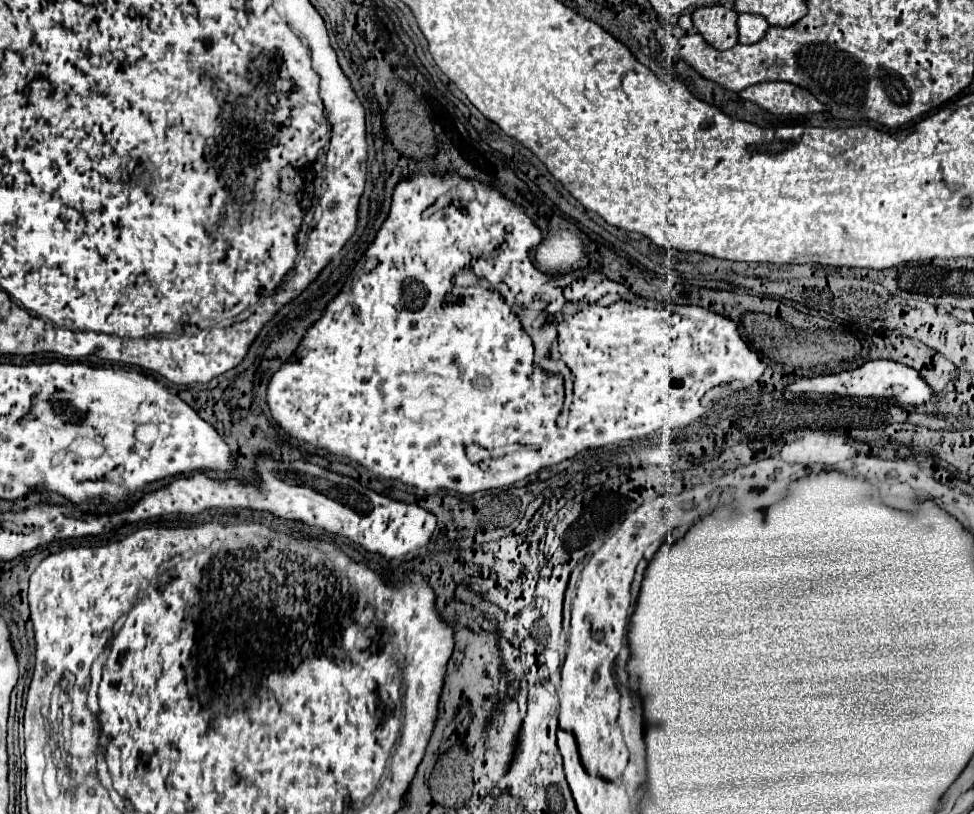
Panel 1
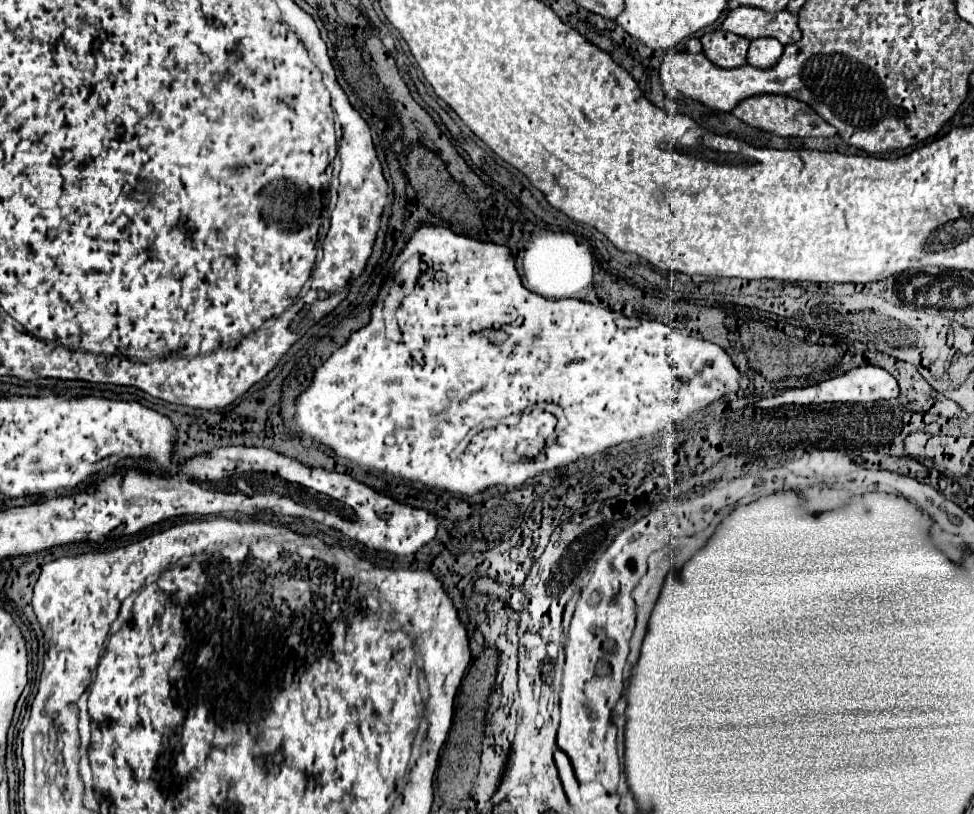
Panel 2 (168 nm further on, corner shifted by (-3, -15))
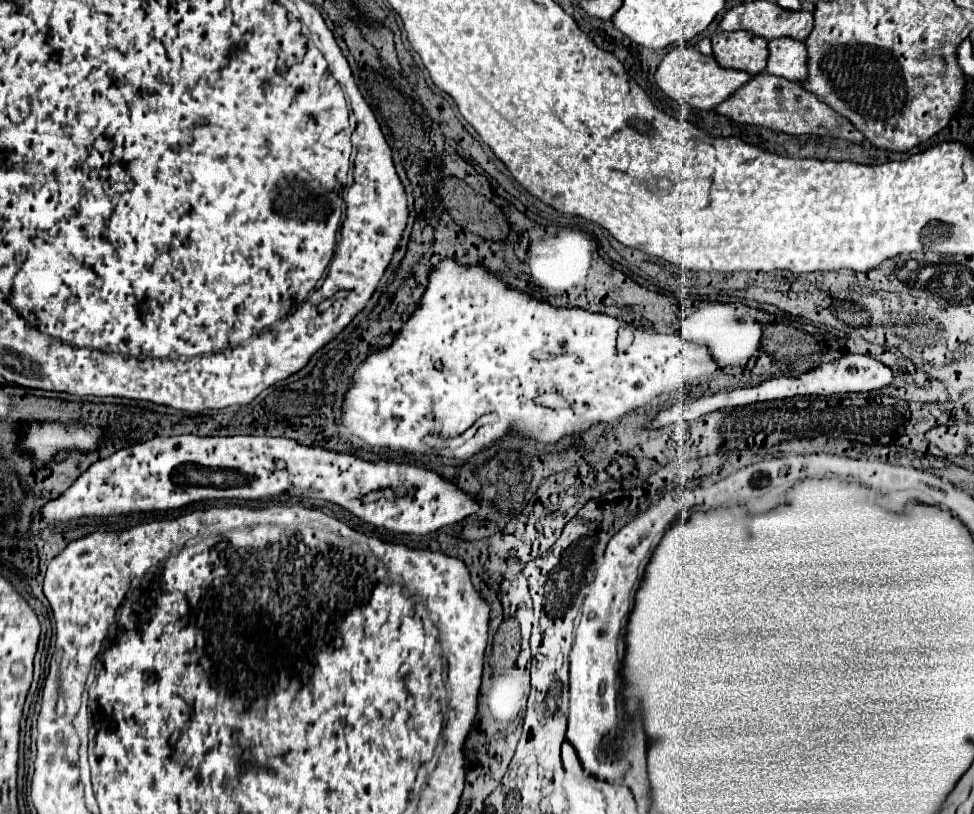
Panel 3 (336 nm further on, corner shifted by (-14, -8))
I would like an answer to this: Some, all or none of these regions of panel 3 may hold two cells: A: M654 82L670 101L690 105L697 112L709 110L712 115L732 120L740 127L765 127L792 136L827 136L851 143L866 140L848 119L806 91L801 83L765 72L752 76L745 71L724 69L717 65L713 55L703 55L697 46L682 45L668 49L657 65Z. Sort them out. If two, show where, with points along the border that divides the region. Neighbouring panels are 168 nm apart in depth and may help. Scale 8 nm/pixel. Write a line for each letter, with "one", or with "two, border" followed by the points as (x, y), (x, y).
A: two, border (753, 76), (731, 93), (709, 110)

